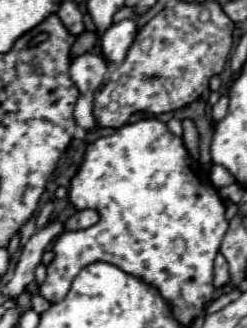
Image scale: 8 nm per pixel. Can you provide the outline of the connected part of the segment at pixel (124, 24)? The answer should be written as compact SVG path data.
M122 20L110 26L102 36L102 54L108 62L120 64L136 38L136 20Z

